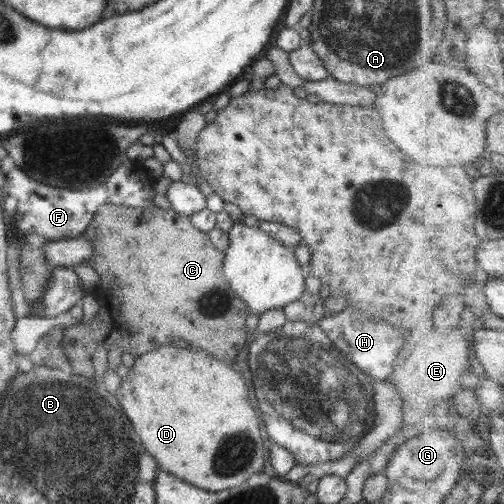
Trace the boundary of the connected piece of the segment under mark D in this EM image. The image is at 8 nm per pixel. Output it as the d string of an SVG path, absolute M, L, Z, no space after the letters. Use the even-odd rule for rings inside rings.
M194 343L193 348L195 350L159 346L157 350L139 356L113 393L131 420L143 450L155 460L159 470L171 472L175 478L200 490L218 492L237 486L262 470L263 440L241 375L205 354L210 346Z

